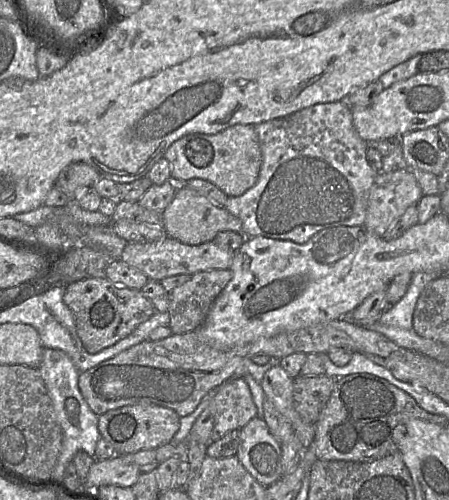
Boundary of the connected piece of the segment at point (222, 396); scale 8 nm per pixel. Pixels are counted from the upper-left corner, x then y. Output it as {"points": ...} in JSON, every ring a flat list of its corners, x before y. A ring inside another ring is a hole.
{"points":[[244,378,225,383,211,399,215,410,212,441,222,438,227,432,241,430,258,415,250,388]]}

